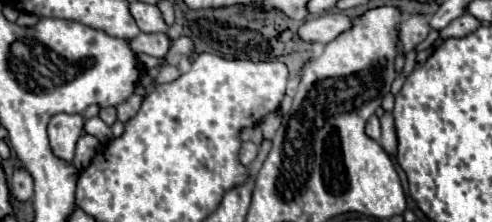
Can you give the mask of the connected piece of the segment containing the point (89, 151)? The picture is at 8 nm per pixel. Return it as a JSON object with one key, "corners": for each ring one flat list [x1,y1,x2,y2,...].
{"corners":[[84,133,84,135,78,139,78,143,76,143,76,157,74,157,74,167,76,167,78,171,82,171,84,167,88,167,90,159,96,155,98,147,100,147,98,139,96,139,94,135,88,135,88,133]]}

